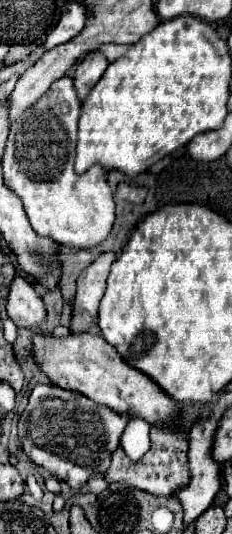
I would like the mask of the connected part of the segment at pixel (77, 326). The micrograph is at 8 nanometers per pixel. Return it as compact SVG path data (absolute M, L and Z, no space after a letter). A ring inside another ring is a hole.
M105 253L93 261L77 279L77 293L71 311L71 333L99 333L97 307L105 293L105 281L115 253Z

